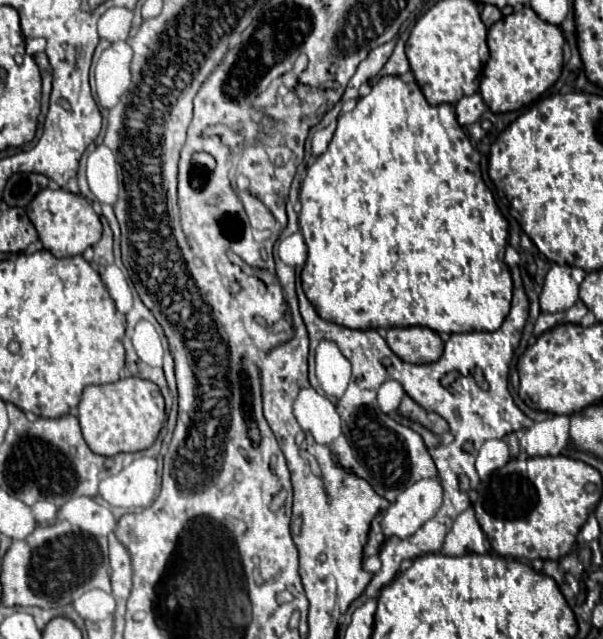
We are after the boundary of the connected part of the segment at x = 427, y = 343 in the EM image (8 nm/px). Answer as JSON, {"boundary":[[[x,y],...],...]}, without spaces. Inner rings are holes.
{"boundary":[[[423,326],[389,328],[387,344],[401,360],[411,364],[429,364],[443,354],[443,340],[439,334]]]}

